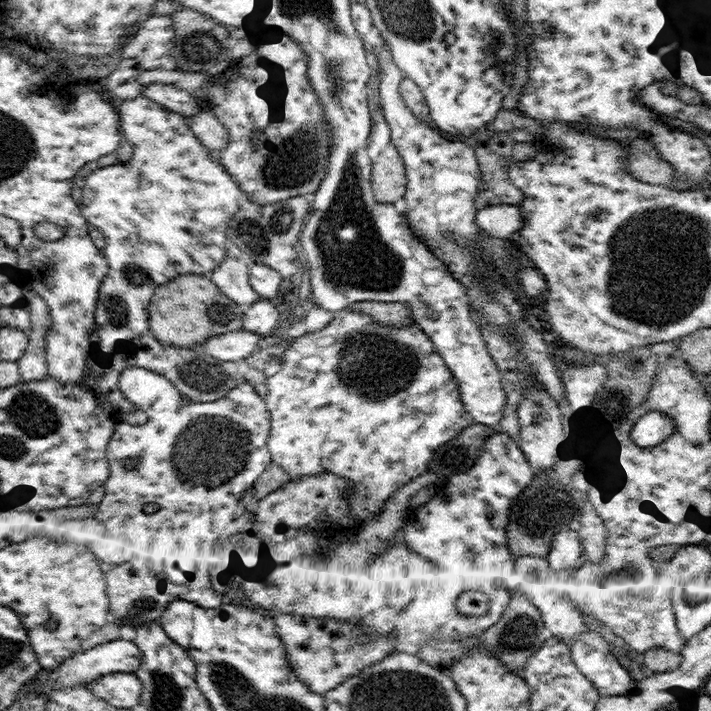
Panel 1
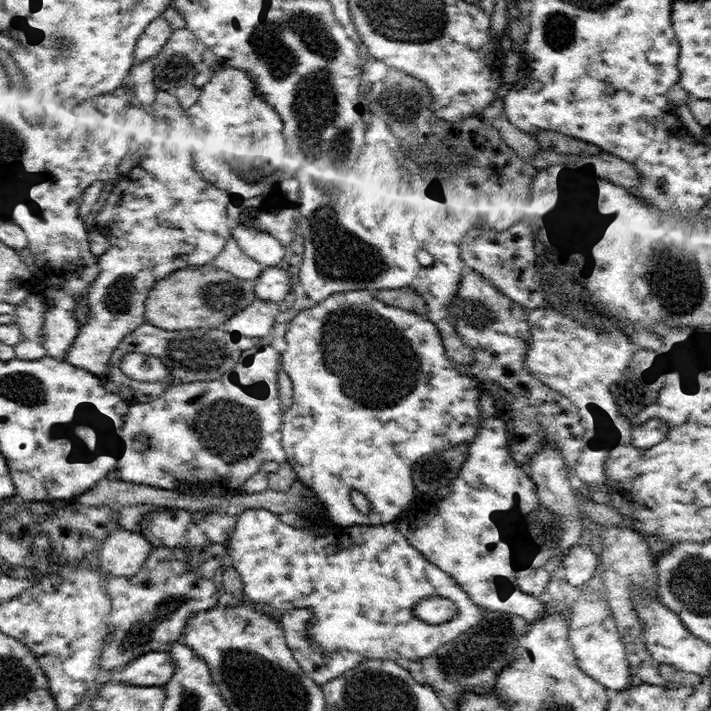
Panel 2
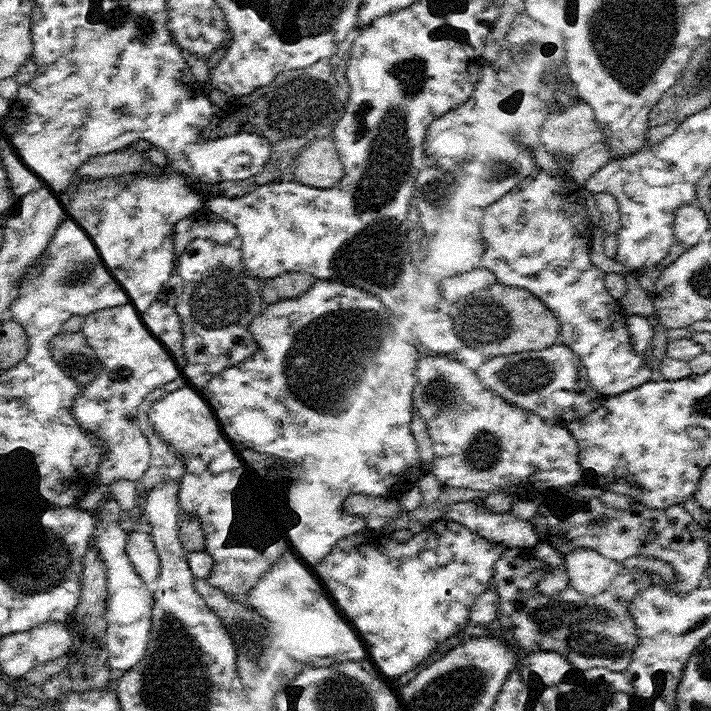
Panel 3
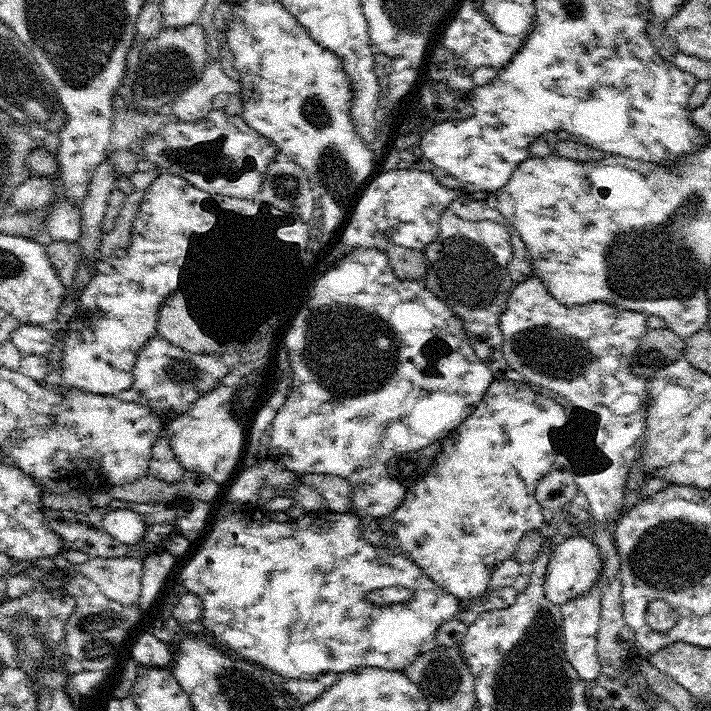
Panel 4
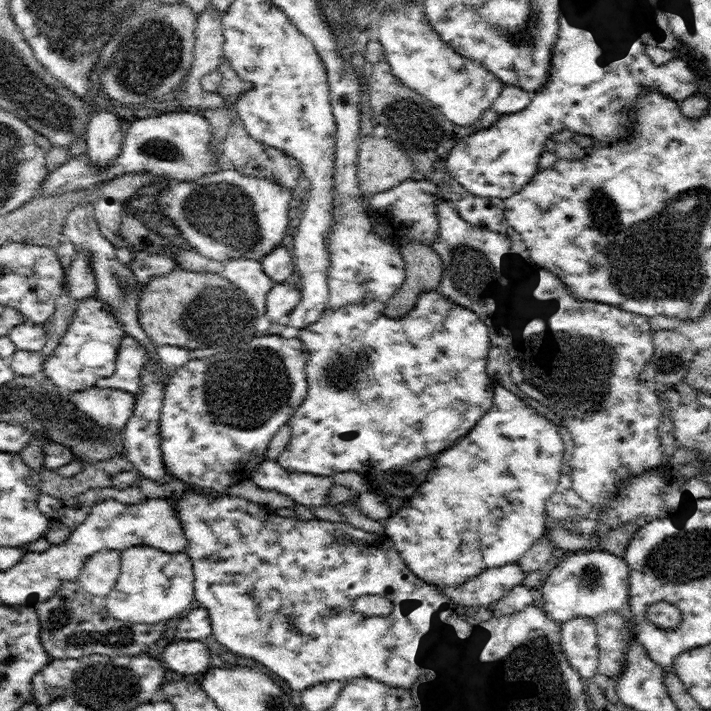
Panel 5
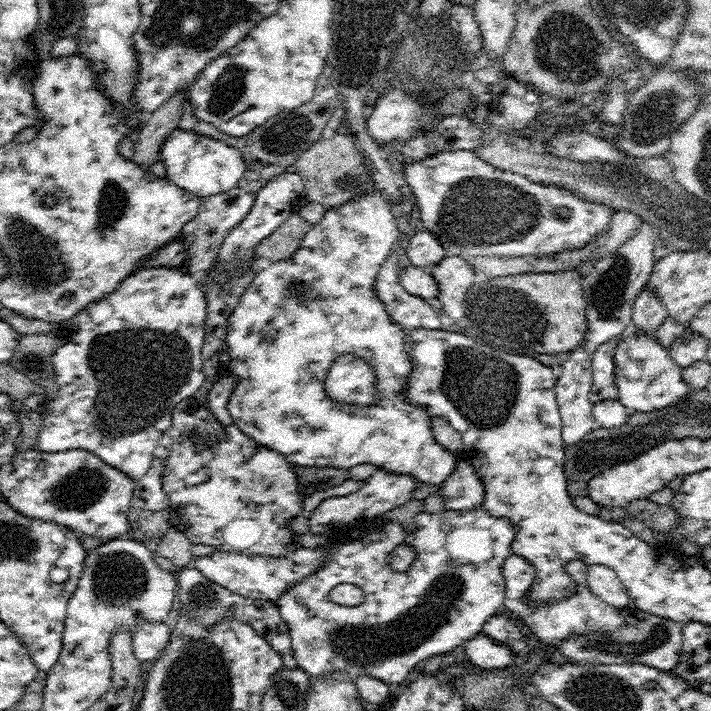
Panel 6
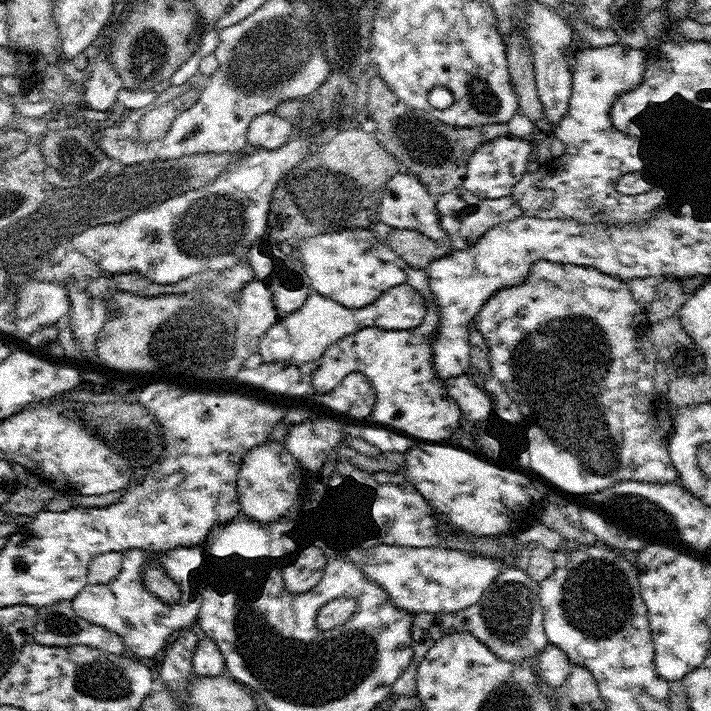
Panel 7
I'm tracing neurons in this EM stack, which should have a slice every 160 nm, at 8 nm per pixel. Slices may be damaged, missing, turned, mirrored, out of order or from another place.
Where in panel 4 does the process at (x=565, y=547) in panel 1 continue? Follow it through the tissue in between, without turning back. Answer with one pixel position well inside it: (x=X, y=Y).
(x=576, y=566)

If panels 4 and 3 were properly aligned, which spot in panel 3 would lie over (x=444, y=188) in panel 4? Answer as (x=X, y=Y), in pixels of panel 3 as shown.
(x=246, y=198)

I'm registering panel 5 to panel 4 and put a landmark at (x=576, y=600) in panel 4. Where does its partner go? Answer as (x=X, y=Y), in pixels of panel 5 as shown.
(x=584, y=605)

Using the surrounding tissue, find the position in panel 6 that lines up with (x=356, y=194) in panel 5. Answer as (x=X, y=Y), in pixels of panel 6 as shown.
(x=347, y=188)

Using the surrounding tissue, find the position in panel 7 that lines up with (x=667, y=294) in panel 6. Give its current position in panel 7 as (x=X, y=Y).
(x=39, y=311)

